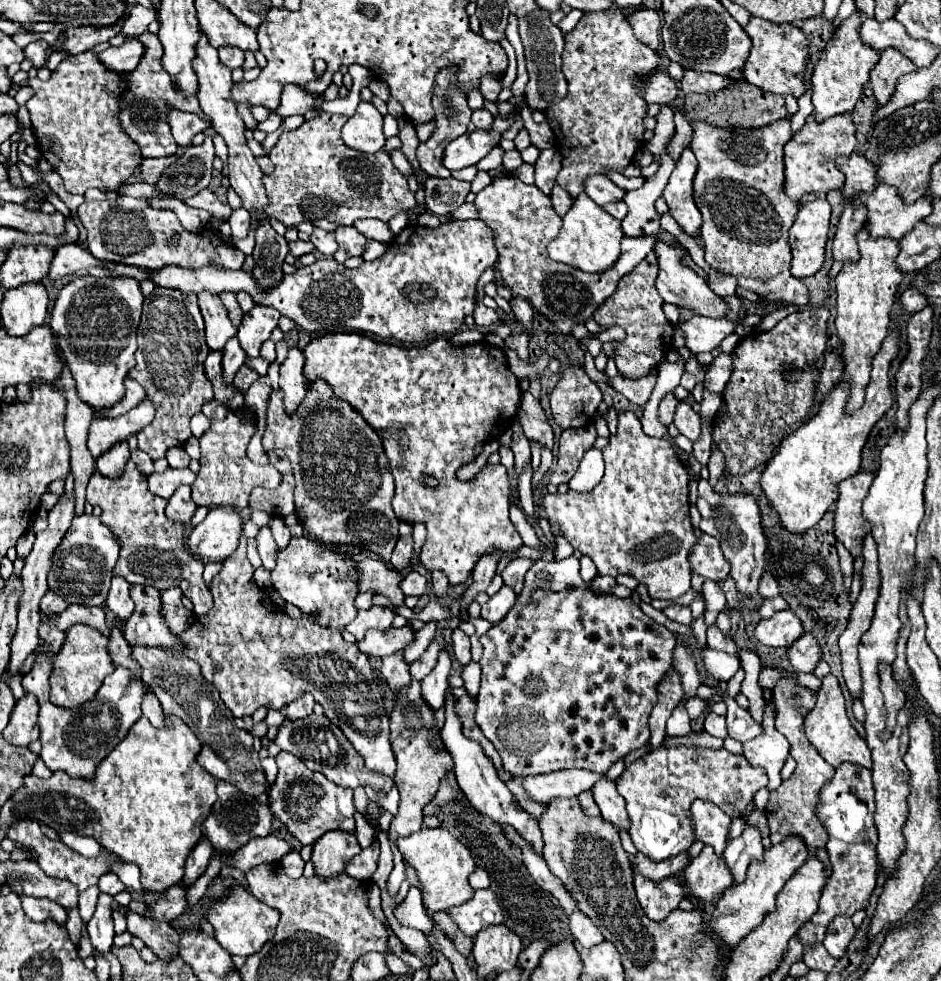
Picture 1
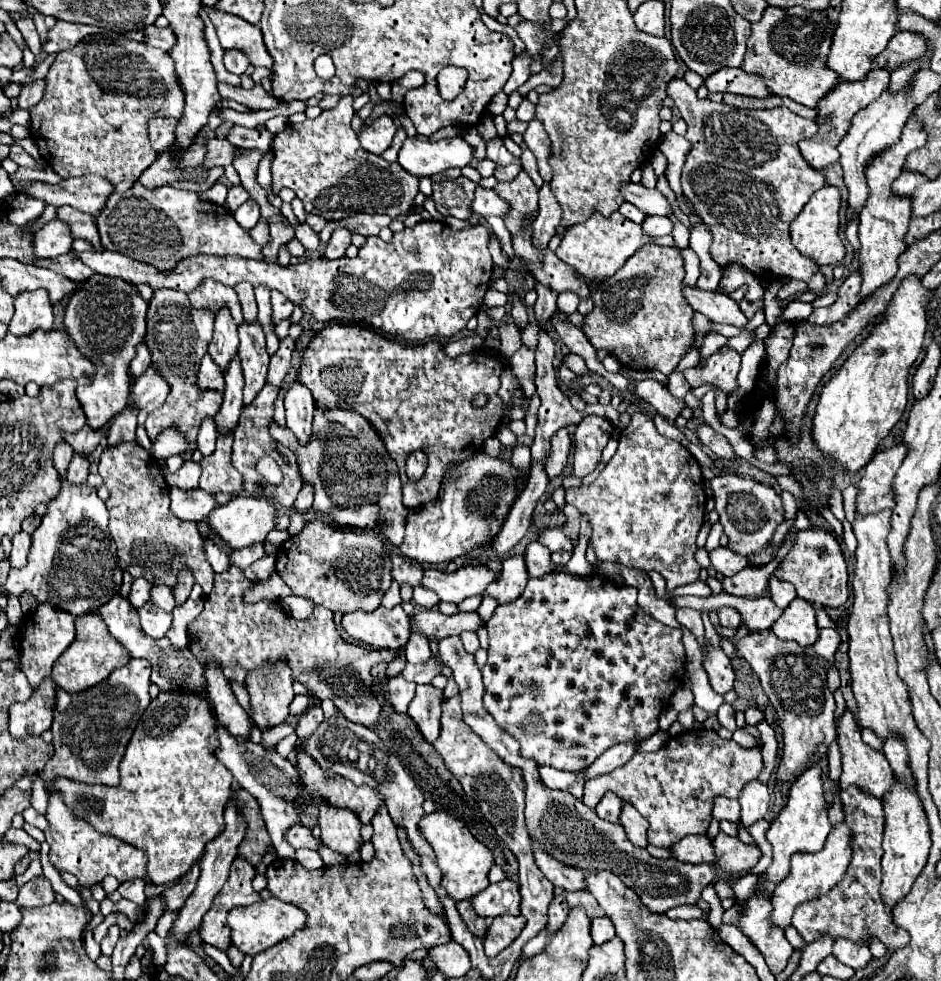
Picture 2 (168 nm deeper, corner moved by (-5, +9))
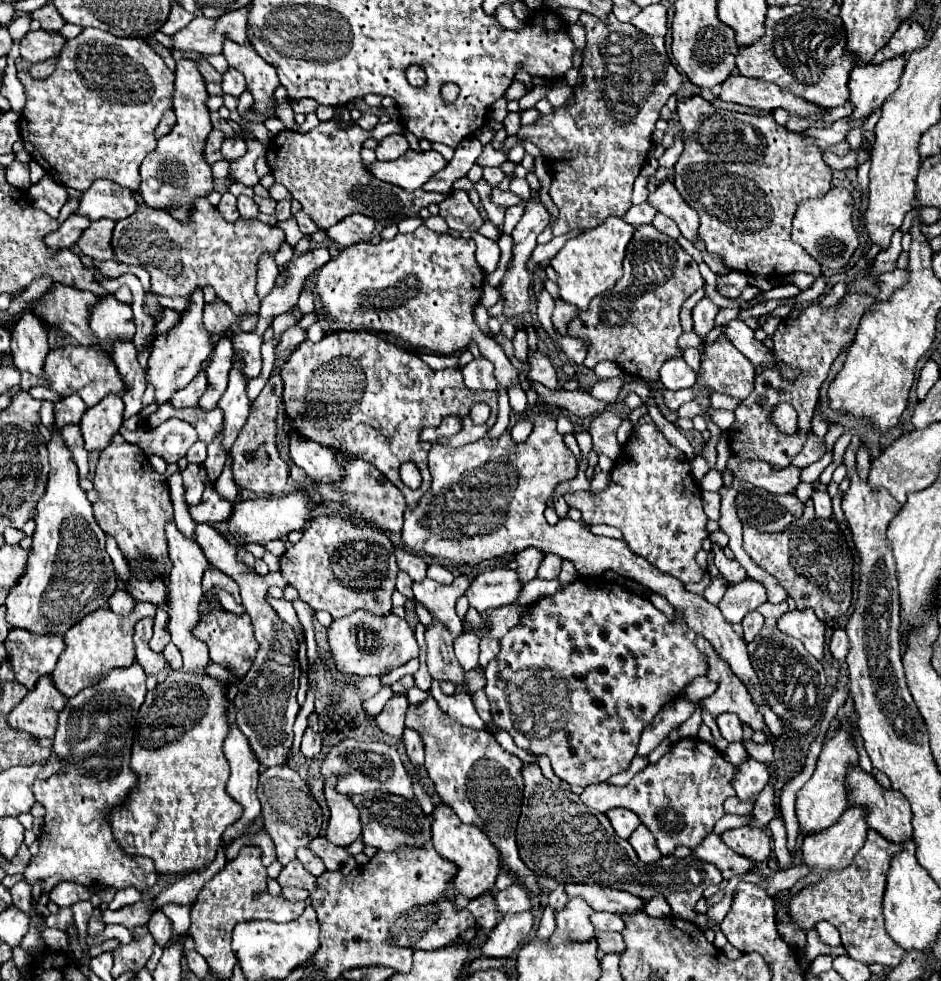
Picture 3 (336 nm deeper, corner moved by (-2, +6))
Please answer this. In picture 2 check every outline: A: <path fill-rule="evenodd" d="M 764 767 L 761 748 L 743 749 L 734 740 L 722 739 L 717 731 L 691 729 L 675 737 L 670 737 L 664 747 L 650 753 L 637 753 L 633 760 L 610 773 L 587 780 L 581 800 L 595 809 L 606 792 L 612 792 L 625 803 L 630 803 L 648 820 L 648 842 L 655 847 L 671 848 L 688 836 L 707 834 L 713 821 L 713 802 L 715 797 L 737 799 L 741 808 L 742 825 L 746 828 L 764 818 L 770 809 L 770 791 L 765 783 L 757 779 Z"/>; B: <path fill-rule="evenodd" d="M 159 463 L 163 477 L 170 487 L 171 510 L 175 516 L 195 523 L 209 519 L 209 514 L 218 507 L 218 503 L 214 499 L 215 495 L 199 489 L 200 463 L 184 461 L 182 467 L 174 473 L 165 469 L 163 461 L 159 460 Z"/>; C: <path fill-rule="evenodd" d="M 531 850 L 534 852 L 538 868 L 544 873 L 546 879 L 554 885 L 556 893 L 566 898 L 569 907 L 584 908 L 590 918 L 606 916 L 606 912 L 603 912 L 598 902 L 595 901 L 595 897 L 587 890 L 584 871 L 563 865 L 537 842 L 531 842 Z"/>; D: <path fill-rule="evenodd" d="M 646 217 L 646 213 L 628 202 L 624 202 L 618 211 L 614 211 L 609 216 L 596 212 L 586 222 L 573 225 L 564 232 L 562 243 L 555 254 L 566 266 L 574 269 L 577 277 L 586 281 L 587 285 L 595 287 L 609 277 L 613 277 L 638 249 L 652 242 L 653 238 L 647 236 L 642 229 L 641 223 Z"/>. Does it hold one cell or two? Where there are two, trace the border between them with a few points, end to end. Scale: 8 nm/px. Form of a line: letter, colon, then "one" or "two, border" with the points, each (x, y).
A: two, border (756, 778), (753, 778), (744, 786), (739, 792), (737, 799)
B: two, border (170, 487), (173, 485), (183, 490), (198, 488)
C: two, border (556, 890), (572, 891), (587, 890)
D: two, border (618, 212), (629, 218), (640, 224)

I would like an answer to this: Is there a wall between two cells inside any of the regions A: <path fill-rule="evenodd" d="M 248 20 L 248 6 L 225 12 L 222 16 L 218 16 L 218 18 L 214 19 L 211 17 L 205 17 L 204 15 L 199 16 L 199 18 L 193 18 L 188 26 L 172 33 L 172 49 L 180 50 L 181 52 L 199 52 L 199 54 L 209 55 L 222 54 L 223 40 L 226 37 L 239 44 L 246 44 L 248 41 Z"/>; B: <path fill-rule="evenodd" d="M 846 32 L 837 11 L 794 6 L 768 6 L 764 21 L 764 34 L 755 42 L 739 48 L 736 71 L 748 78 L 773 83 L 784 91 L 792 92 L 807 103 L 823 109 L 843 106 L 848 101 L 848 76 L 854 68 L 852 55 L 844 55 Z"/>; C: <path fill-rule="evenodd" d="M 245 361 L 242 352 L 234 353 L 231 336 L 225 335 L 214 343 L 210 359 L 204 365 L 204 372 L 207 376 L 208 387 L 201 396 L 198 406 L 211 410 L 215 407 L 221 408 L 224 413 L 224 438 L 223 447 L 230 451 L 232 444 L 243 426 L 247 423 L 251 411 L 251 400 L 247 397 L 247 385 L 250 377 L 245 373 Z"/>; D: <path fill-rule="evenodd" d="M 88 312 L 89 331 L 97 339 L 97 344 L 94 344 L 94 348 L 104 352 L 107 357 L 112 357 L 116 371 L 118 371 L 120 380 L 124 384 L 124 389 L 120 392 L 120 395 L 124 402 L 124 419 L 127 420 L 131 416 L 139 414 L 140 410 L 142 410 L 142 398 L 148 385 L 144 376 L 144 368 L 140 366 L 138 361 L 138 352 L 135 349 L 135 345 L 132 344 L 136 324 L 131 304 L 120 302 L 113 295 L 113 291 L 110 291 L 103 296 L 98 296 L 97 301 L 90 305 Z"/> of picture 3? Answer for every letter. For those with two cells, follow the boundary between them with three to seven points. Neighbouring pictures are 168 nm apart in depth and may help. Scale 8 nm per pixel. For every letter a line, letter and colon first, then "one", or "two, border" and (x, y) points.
A: one
B: one
C: two, border (235, 354), (228, 372), (226, 389), (218, 400), (217, 406)
D: two, border (131, 340), (119, 340), (112, 348), (112, 356)

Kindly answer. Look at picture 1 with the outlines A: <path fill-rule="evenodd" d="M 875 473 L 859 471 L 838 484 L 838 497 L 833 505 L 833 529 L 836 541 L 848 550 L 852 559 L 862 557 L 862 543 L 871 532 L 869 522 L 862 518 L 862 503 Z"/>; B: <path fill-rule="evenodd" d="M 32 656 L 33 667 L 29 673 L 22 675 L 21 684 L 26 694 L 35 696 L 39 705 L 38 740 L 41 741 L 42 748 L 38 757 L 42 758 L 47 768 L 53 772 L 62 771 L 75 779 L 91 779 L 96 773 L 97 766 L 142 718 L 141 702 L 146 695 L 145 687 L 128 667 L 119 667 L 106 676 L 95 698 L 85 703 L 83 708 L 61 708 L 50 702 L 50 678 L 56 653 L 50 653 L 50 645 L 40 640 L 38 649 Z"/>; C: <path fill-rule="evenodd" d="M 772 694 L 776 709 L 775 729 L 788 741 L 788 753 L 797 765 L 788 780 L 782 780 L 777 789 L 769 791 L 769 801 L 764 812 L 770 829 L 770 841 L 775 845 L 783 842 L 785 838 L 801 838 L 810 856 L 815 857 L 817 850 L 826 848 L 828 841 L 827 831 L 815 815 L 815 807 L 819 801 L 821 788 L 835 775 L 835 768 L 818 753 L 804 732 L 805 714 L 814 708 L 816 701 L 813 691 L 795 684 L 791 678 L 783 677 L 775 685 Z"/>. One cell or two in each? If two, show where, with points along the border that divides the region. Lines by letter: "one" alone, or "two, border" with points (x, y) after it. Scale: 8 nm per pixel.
A: one
B: one
C: one

